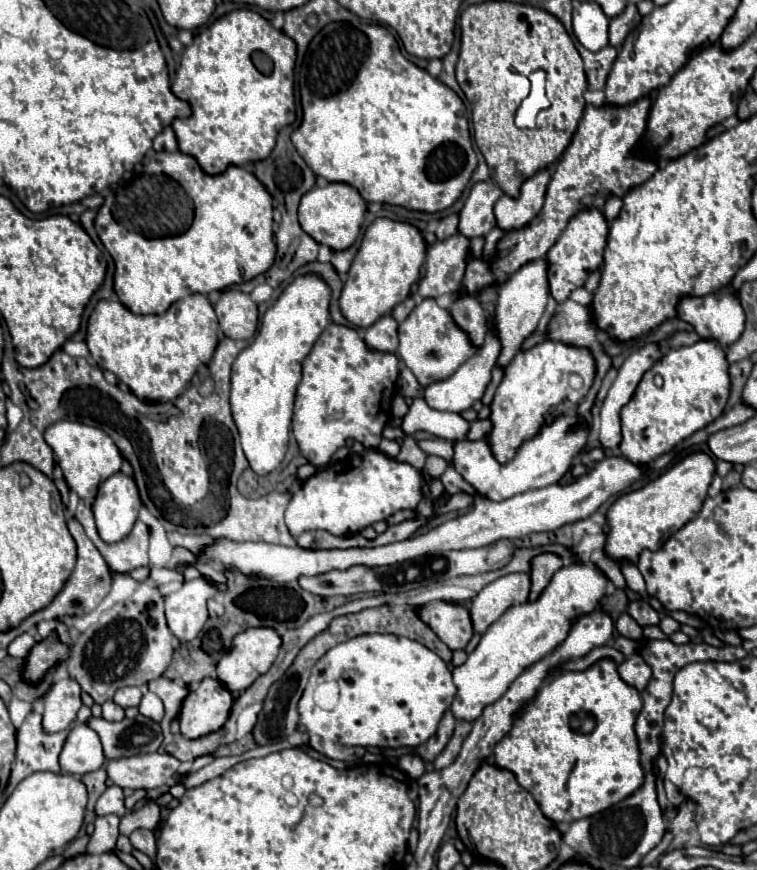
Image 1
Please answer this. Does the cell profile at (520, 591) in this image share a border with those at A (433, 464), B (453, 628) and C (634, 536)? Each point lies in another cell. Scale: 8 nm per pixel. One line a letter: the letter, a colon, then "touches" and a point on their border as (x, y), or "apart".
A: apart
B: touches (470, 618)
C: apart

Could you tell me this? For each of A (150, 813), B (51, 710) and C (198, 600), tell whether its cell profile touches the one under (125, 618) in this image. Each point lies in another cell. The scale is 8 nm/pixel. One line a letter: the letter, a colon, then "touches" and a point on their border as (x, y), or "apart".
A: apart
B: touches (75, 680)
C: touches (165, 615)

